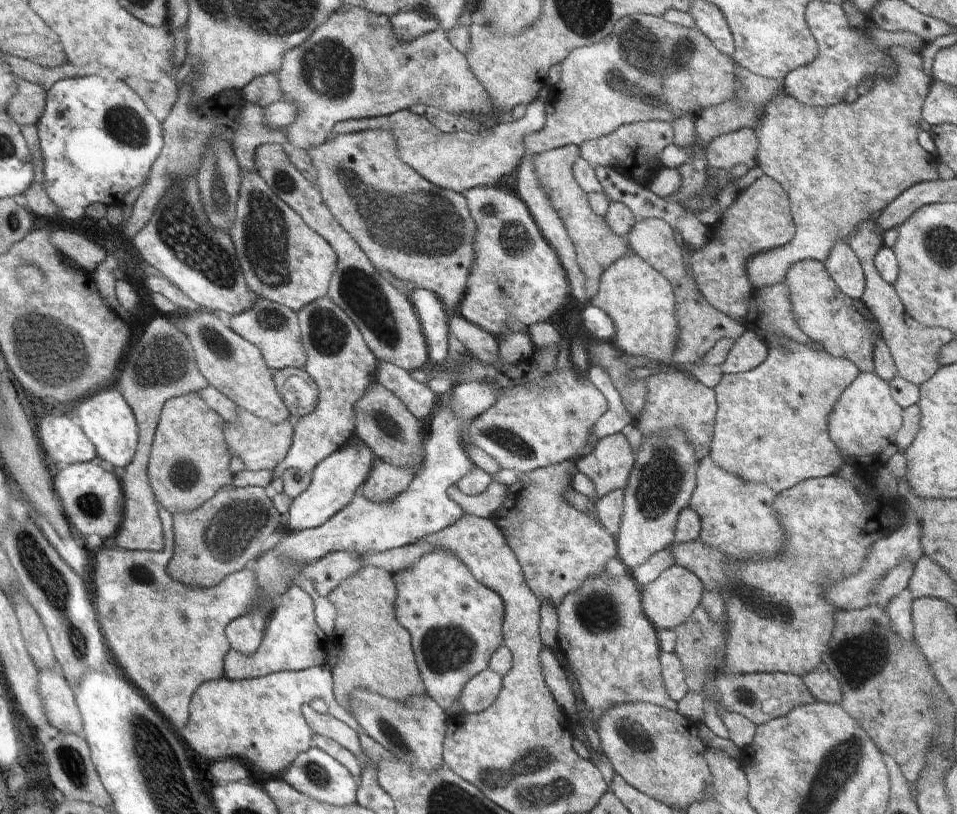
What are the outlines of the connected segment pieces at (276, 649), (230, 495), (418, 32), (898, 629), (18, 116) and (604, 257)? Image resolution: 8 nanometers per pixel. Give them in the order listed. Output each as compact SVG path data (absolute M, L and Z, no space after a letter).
M294 583L284 594L273 600L270 617L265 624L262 642L254 654L245 655L230 648L224 657L223 674L232 680L255 679L276 671L301 671L310 667L324 667L327 664L329 645L333 642L331 635L325 633L315 621L315 608L310 595Z
M222 487L200 508L189 513L176 513L173 518L175 538L174 554L166 572L178 582L189 587L210 588L222 582L229 574L248 568L260 553L273 547L278 541L276 528L283 516L276 510L272 500L262 487Z
M404 10L390 17L393 33L401 41L412 41L433 30L440 29L436 17L421 18L412 10Z
M910 588L900 590L898 596L894 596L888 604L886 604L886 611L890 618L890 626L892 630L914 644L913 636L913 619L912 619L912 602L914 598L910 596Z
M17 78L18 92L10 99L5 112L20 126L36 125L45 109L47 92L39 85Z
M578 146L556 147L543 153L537 152L534 156L535 171L540 179L544 192L550 198L552 210L560 216L570 242L576 252L576 264L578 264L586 280L584 283L585 294L588 300L594 298L599 290L599 281L602 272L610 267L610 264L618 261L622 256L630 254L630 246L625 238L616 236L606 220L602 216L596 216L588 206L587 193L578 186L574 180L574 164L581 158Z

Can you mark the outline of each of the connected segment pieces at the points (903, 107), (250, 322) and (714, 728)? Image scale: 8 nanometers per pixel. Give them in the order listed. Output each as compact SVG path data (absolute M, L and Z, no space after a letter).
M900 45L892 46L888 50L888 56L894 60L896 64L896 74L890 76L890 78L882 78L882 76L874 76L872 78L872 87L871 89L862 96L859 96L857 101L849 104L848 102L840 102L840 104L834 104L834 106L826 106L825 108L816 107L816 106L804 106L800 104L798 100L791 98L787 94L780 94L776 96L774 100L770 100L764 108L764 114L762 118L759 118L758 126L756 126L755 134L758 138L758 166L764 171L764 175L767 175L769 178L776 180L789 200L789 210L792 216L792 220L795 223L795 234L794 239L785 246L776 248L774 250L768 250L768 252L760 252L756 256L752 256L746 264L746 272L748 272L748 278L750 278L750 284L752 284L753 289L762 288L762 286L772 286L776 282L783 282L786 272L790 269L790 266L798 264L804 260L814 260L820 263L824 263L832 246L836 242L846 242L848 243L848 238L858 230L858 226L862 222L866 222L868 218L872 216L878 216L890 202L893 202L904 192L910 188L910 186L915 186L916 184L938 180L938 158L934 157L932 154L929 154L920 144L918 144L918 130L921 130L919 126L920 119L922 119L922 102L924 98L928 96L928 90L930 89L931 76L928 76L923 71L923 64L920 60L920 54L910 50L910 48L903 48Z
M259 298L257 303L250 309L237 315L219 313L213 311L218 318L222 319L230 330L239 334L244 340L251 342L262 353L264 362L270 370L281 371L292 367L302 369L307 363L307 352L301 341L301 328L297 312L285 307L280 303L268 299Z
M753 673L738 674L738 676L730 676L730 674L719 675L715 678L714 684L718 688L718 696L720 700L714 702L710 698L704 697L704 714L700 723L706 725L718 738L729 738L728 730L724 722L718 716L718 708L726 708L728 712L738 713L750 720L752 724L766 724L774 718L786 716L792 708L802 706L802 704L812 704L815 702L812 694L804 685L801 678L794 674L785 673Z

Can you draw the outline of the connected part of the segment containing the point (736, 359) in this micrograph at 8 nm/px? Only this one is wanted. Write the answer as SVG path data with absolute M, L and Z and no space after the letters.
M746 330L738 341L734 341L729 351L726 363L721 367L723 374L744 373L766 361L768 355L767 344L752 330Z

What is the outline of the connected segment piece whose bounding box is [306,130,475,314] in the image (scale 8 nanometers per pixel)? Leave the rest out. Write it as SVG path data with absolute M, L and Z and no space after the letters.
M372 130L346 133L335 137L330 136L324 143L306 152L311 158L313 167L316 167L316 188L320 191L322 200L326 203L328 210L334 215L334 218L340 223L340 226L346 230L352 237L352 240L367 254L370 262L383 274L395 277L407 287L432 290L444 304L448 314L456 310L457 304L461 301L462 295L466 290L469 268L473 263L473 240L475 239L475 222L468 210L467 200L464 198L464 195L450 189L440 188L422 178L411 166L408 166L398 158L394 137L384 131Z

